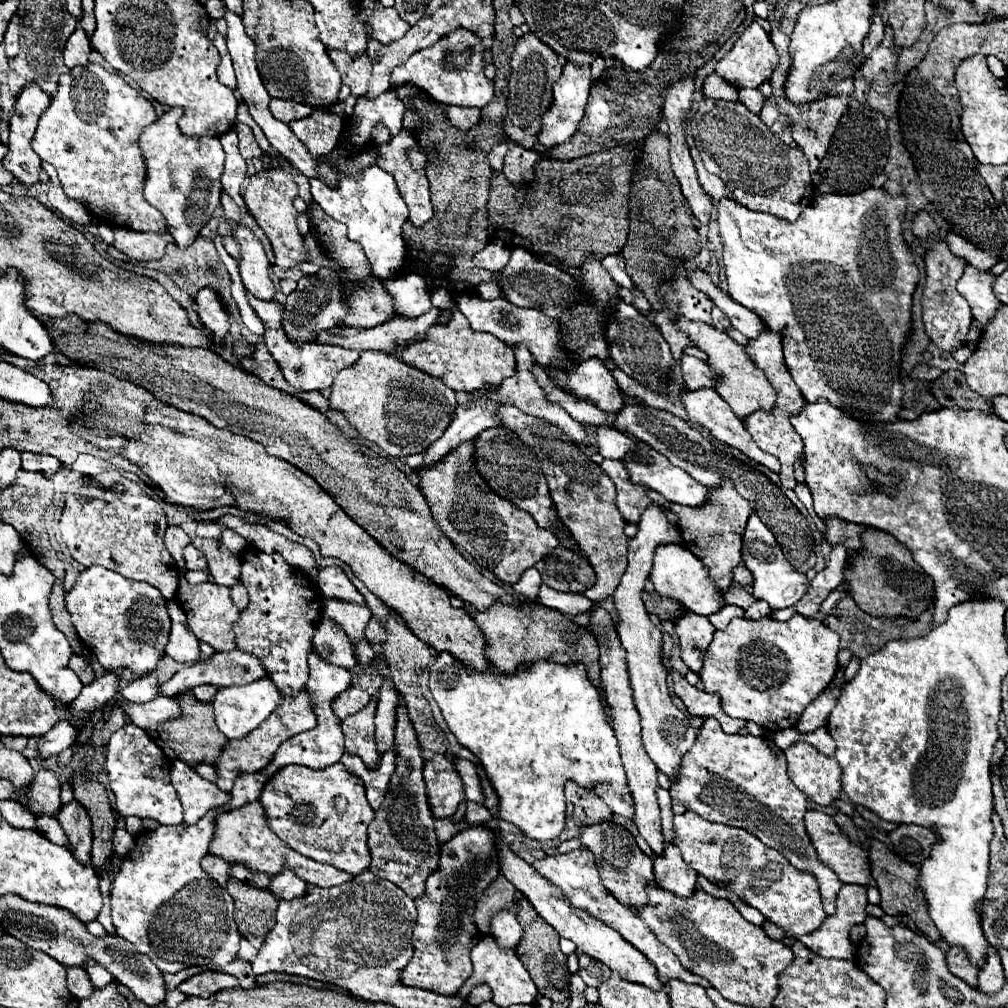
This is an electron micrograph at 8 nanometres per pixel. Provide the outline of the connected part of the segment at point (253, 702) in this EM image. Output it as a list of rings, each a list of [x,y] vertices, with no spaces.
[[[259,678],[247,686],[229,686],[229,688],[219,688],[217,696],[213,700],[213,708],[215,708],[215,722],[219,726],[219,730],[229,738],[243,738],[247,736],[251,730],[255,730],[277,706],[281,694],[275,688],[275,684],[269,678]]]

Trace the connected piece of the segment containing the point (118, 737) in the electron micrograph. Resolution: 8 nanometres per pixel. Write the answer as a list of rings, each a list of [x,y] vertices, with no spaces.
[[[127,724],[117,730],[107,746],[107,764],[109,784],[117,798],[117,812],[121,816],[137,816],[137,818],[153,818],[159,824],[181,824],[183,810],[179,796],[171,784],[169,768],[171,760],[163,754],[163,750],[155,744],[155,740],[135,724]]]

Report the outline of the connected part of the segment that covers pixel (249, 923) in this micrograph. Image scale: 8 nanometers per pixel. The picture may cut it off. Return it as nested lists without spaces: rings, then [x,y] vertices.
[[[233,876],[227,882],[227,892],[235,900],[235,922],[239,932],[255,948],[261,948],[265,936],[275,926],[275,910],[279,900],[269,890],[243,884]]]

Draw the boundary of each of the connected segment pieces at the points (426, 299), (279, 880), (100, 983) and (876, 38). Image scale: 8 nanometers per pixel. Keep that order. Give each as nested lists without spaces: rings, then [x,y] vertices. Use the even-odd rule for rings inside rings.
[[[405,274],[397,280],[385,280],[383,284],[393,296],[401,316],[421,316],[425,312],[423,308],[431,308],[431,292],[427,290],[423,276]]]
[[[283,870],[275,876],[271,876],[269,890],[281,900],[293,900],[297,896],[303,896],[303,892],[307,890],[307,884],[295,872]]]
[[[93,960],[87,962],[85,970],[87,970],[87,974],[89,974],[89,978],[91,978],[95,988],[103,988],[109,982],[113,982],[113,976],[103,966],[93,962]]]
[[[875,12],[873,16],[871,16],[871,30],[869,30],[869,34],[865,36],[865,40],[863,40],[863,54],[867,56],[867,54],[871,54],[871,50],[881,42],[881,38],[883,38],[883,28],[885,28],[885,24],[883,24],[883,20],[879,18],[879,14]]]

